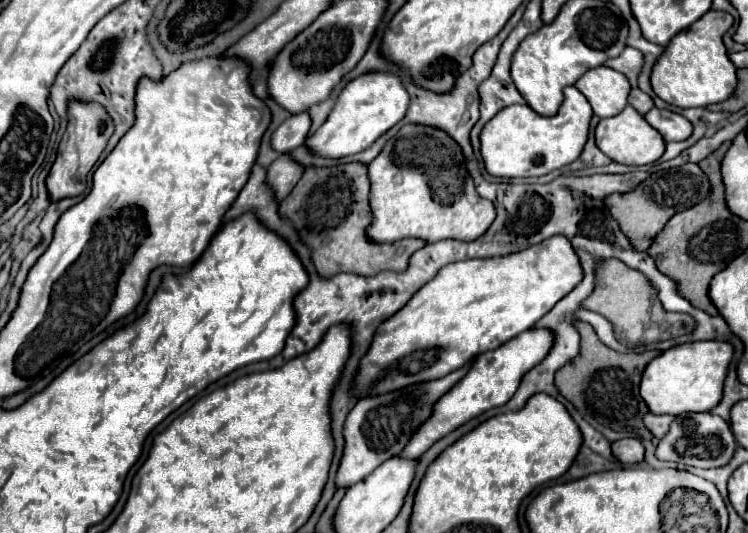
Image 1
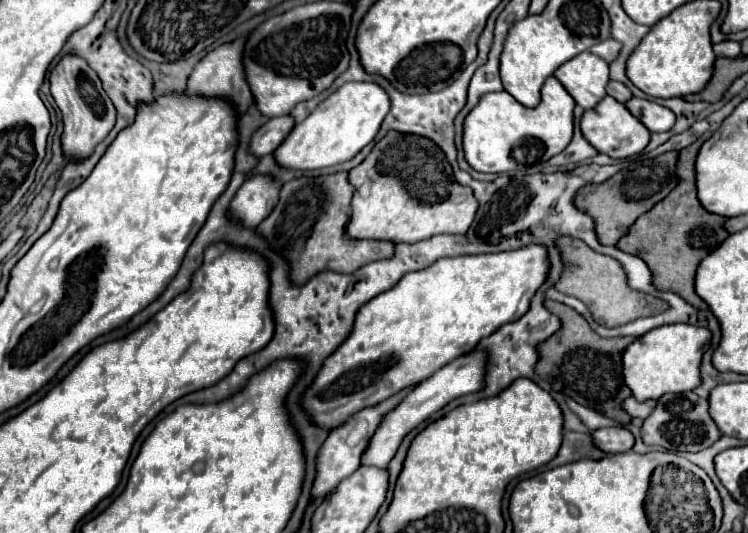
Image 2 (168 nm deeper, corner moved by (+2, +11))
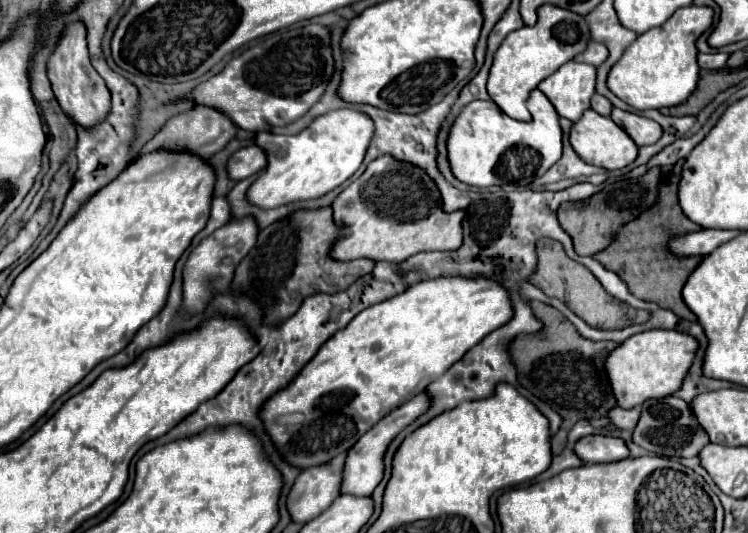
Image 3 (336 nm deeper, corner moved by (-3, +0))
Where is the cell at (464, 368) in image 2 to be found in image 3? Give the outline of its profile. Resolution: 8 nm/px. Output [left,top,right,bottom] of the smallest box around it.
[342,392,432,496]

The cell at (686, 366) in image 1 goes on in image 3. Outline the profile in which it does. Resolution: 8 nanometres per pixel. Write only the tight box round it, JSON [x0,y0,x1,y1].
[606,330,698,408]

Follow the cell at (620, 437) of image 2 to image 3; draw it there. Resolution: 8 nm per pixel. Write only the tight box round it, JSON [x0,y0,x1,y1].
[574,436,630,464]

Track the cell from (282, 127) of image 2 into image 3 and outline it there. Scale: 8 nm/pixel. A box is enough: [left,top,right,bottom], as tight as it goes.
[228,146,266,180]

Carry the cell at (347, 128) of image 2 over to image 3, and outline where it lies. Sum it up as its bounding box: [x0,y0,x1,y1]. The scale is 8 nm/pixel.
[248,108,374,208]

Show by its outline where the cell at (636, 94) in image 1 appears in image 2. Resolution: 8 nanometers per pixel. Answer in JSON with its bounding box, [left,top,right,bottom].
[607,81,631,103]

